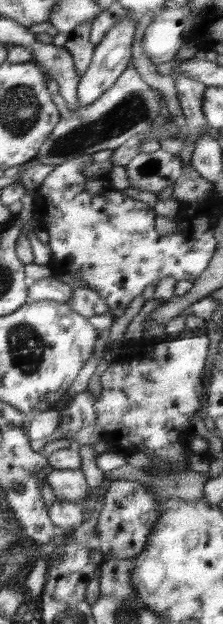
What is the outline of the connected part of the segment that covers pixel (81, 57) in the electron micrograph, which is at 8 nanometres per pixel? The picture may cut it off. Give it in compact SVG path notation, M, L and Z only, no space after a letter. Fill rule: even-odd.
M87 20L87 22L83 22L80 26L71 30L70 33L67 33L67 41L64 45L64 48L75 59L76 71L79 73L79 77L85 75L95 49L95 46L90 42L91 25L92 21Z

